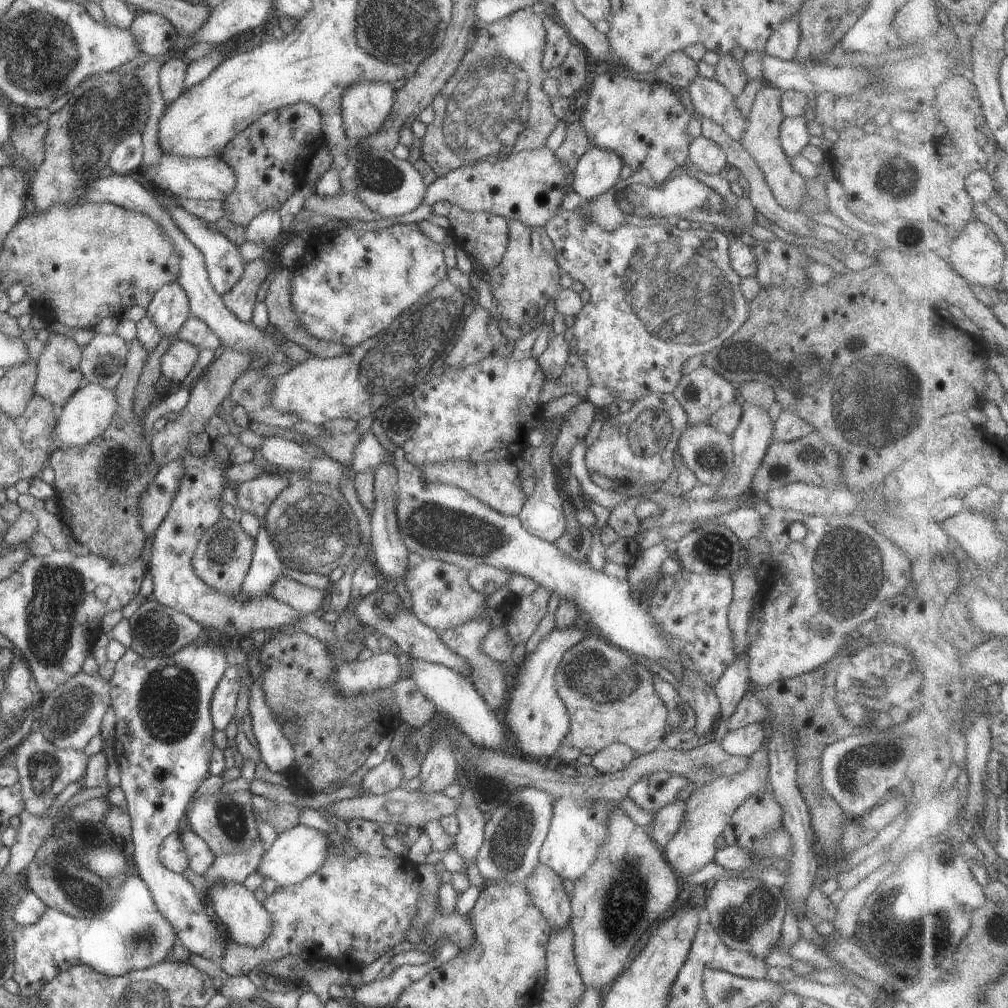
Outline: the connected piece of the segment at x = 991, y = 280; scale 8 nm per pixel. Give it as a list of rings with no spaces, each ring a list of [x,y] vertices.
[[[972,221],[960,236],[957,237],[941,253],[941,259],[947,262],[951,271],[959,274],[971,285],[989,286],[1000,288],[1003,264],[1005,264],[1005,248],[995,236],[993,230],[989,230],[983,222]]]

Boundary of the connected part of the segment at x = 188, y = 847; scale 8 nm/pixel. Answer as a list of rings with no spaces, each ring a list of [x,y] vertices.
[[[187,828],[176,830],[176,834],[183,846],[188,869],[195,874],[205,874],[207,868],[215,861],[215,856],[207,847],[207,844]]]

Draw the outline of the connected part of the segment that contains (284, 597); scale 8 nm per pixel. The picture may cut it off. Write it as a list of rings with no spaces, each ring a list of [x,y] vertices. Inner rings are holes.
[[[281,576],[271,588],[270,598],[288,605],[297,613],[320,613],[324,592]]]

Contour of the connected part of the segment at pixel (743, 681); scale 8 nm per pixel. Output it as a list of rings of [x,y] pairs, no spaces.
[[[745,650],[741,657],[725,668],[716,680],[717,684],[712,688],[720,707],[718,718],[714,722],[715,728],[720,722],[731,717],[745,692],[751,688],[746,670],[747,662],[748,657]]]

